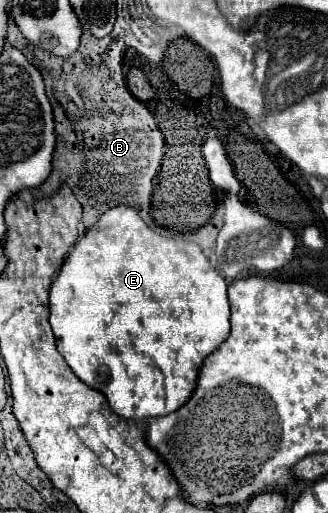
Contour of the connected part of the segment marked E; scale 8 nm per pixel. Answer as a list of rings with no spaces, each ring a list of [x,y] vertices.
[[[116,207],[106,211],[98,225],[88,231],[76,245],[74,251],[68,255],[66,263],[62,265],[58,277],[52,283],[50,289],[50,325],[56,337],[56,349],[60,351],[60,355],[66,359],[66,363],[70,365],[70,369],[74,371],[74,375],[90,385],[92,389],[100,391],[110,409],[124,419],[150,419],[150,417],[164,417],[170,415],[174,411],[178,411],[184,403],[188,403],[188,399],[192,397],[194,389],[196,389],[196,379],[200,373],[200,367],[204,363],[204,359],[210,355],[210,351],[214,351],[226,337],[230,331],[230,303],[228,303],[228,293],[226,293],[226,279],[210,265],[210,261],[204,257],[202,249],[196,243],[186,243],[186,241],[178,241],[178,239],[168,239],[162,237],[158,233],[154,233],[152,229],[146,227],[146,223],[140,219],[140,215],[136,215],[136,209],[130,207]]]

